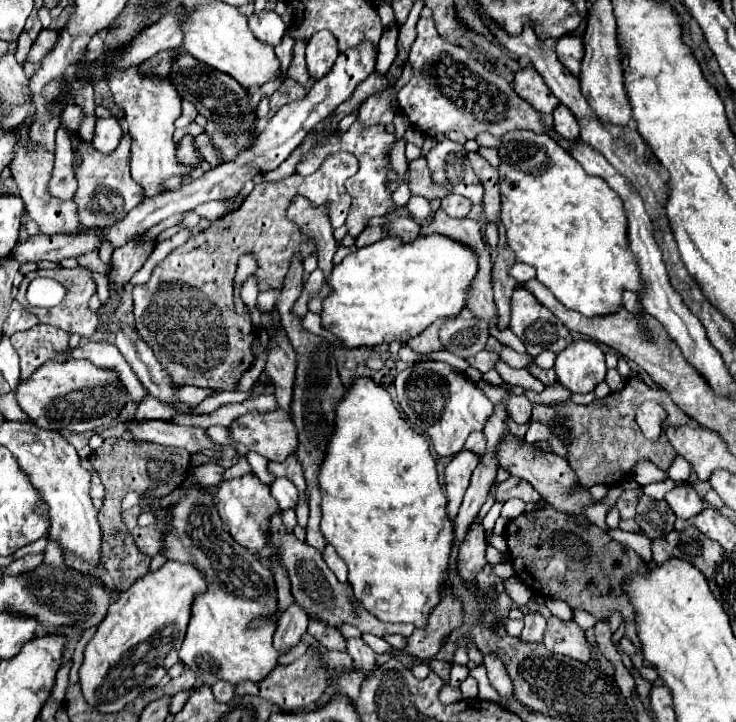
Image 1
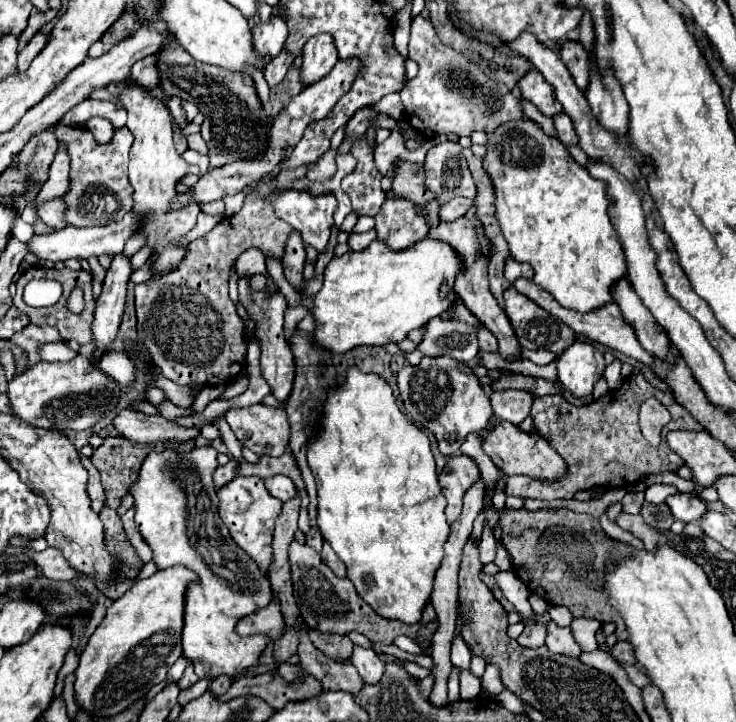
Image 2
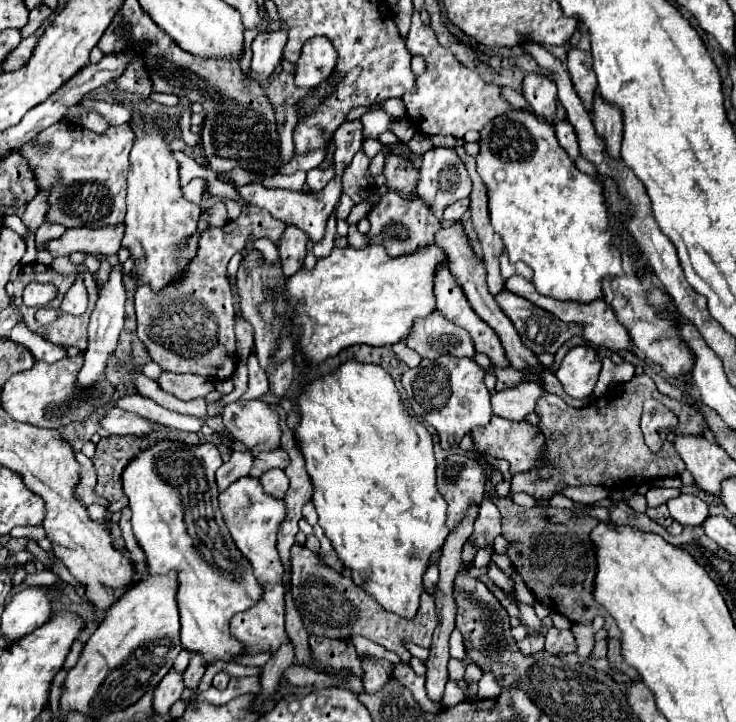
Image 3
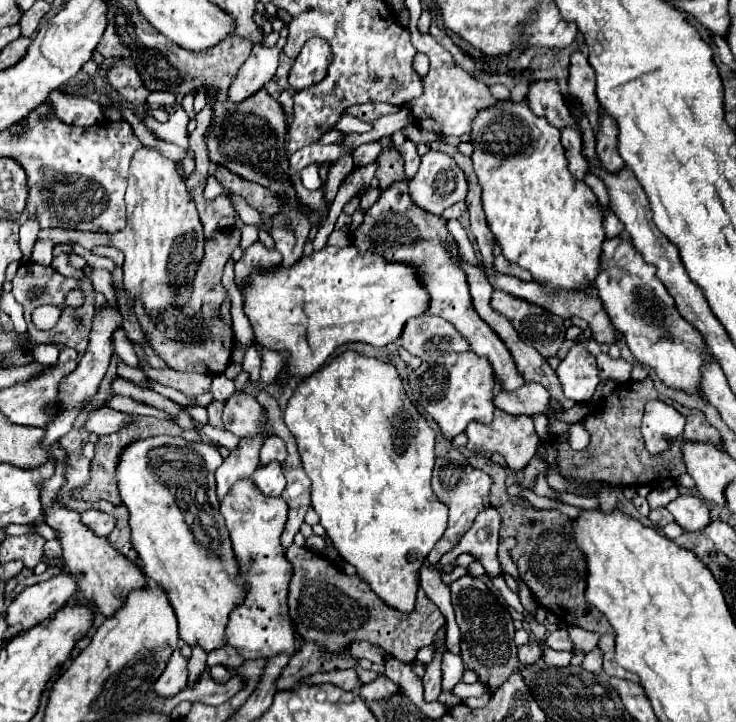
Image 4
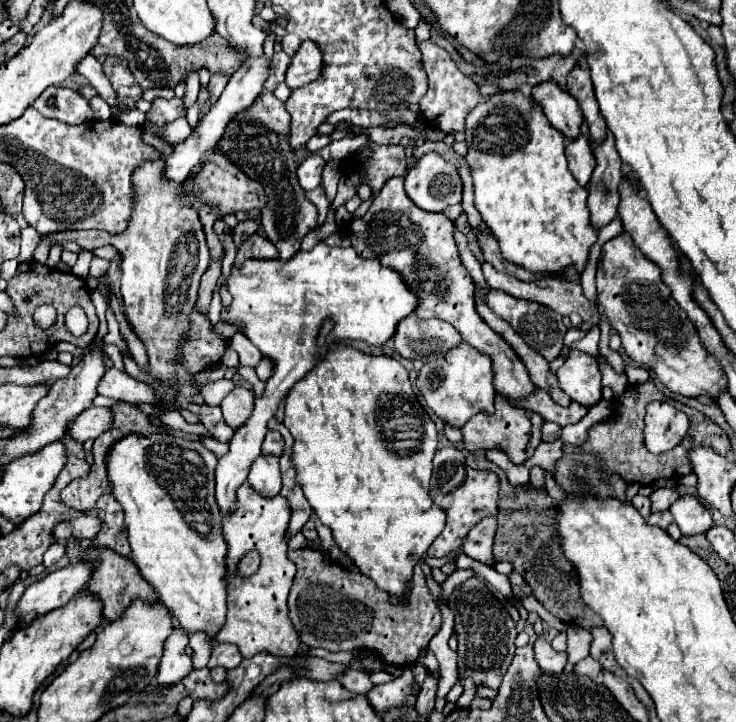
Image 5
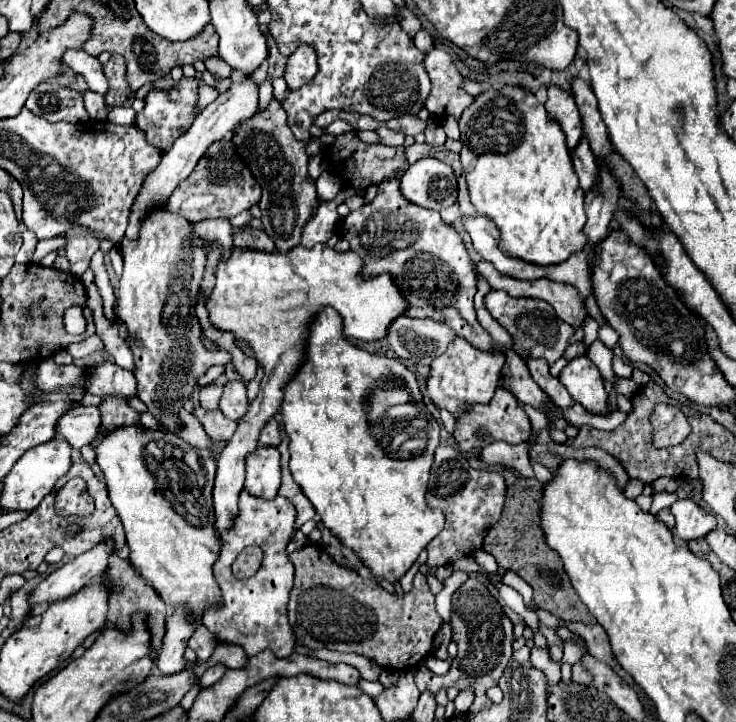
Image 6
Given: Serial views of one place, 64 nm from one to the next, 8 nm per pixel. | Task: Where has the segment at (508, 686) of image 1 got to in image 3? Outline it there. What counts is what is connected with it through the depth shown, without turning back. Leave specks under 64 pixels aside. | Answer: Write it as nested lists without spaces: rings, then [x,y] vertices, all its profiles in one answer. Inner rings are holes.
[[[484,674],[478,682],[478,698],[484,700],[484,698],[496,698],[500,692],[500,686],[494,682],[492,674]]]

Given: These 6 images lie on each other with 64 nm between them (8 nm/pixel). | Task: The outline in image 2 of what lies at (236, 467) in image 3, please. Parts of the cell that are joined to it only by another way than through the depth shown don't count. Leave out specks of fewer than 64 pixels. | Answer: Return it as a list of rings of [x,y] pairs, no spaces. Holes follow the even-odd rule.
[[[232,458],[226,466],[218,466],[216,472],[214,472],[214,484],[216,484],[218,488],[222,488],[222,486],[226,486],[230,480],[234,480],[234,478],[236,478],[236,466],[238,466],[238,460],[236,460],[236,458]]]

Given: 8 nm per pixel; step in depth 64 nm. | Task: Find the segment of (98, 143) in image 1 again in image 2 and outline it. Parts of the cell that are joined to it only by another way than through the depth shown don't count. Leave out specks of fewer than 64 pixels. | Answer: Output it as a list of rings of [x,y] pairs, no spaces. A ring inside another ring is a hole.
[[[90,118],[86,122],[86,128],[96,136],[98,142],[108,142],[112,138],[112,132],[114,132],[112,124],[106,118]]]

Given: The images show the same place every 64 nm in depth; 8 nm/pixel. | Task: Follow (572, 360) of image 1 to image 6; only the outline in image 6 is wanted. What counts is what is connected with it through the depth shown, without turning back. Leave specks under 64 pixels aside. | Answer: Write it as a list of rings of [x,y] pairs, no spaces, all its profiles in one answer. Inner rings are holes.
[[[578,356],[566,364],[558,380],[570,392],[570,396],[580,402],[588,412],[610,416],[612,408],[608,404],[608,394],[600,376],[600,370],[590,364],[586,356]]]

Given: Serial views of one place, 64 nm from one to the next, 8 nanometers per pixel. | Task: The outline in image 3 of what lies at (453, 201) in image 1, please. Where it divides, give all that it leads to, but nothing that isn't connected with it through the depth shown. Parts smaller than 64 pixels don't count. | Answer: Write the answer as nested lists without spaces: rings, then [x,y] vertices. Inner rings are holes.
[[[468,198],[458,200],[456,204],[452,204],[444,210],[444,220],[460,220],[466,210],[468,210]]]

